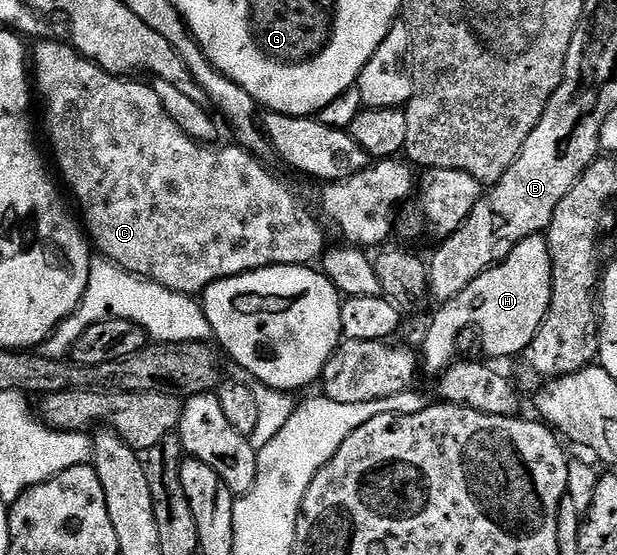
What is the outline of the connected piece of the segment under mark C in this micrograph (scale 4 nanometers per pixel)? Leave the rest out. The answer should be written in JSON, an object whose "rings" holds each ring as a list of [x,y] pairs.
{"rings":[[[41,42],[37,47],[32,47],[31,50],[31,70],[35,75],[35,90],[41,93],[41,98],[45,101],[45,130],[49,133],[49,146],[51,149],[57,153],[57,166],[61,169],[60,181],[66,182],[69,185],[69,190],[71,193],[77,197],[77,202],[81,205],[81,210],[85,213],[85,218],[83,217],[84,225],[87,227],[88,237],[91,239],[92,245],[97,246],[102,255],[108,258],[110,262],[113,262],[117,266],[122,266],[124,270],[129,270],[132,274],[136,274],[138,278],[142,280],[148,280],[152,284],[163,284],[163,288],[171,288],[175,292],[180,294],[188,294],[190,296],[200,295],[206,290],[206,288],[211,285],[212,282],[218,282],[224,278],[230,278],[236,274],[246,274],[248,270],[258,270],[264,266],[304,266],[306,264],[313,264],[318,261],[324,255],[327,249],[327,241],[325,242],[325,234],[321,231],[321,226],[316,222],[315,219],[309,215],[309,210],[304,206],[303,203],[297,199],[297,194],[284,182],[281,178],[276,178],[267,167],[264,166],[262,159],[256,154],[249,153],[241,146],[236,144],[228,144],[229,146],[221,146],[216,150],[216,145],[209,144],[205,145],[200,142],[196,142],[191,136],[187,136],[187,132],[183,132],[183,128],[179,128],[179,124],[175,124],[175,120],[171,120],[171,116],[167,116],[167,108],[163,108],[163,104],[159,104],[159,96],[153,91],[152,85],[146,84],[144,86],[144,81],[141,80],[130,80],[125,76],[118,76],[115,74],[109,74],[105,71],[102,66],[97,66],[95,63],[90,62],[89,59],[83,57],[82,54],[77,53],[73,49],[72,45],[66,44],[65,46],[61,42]]]}

